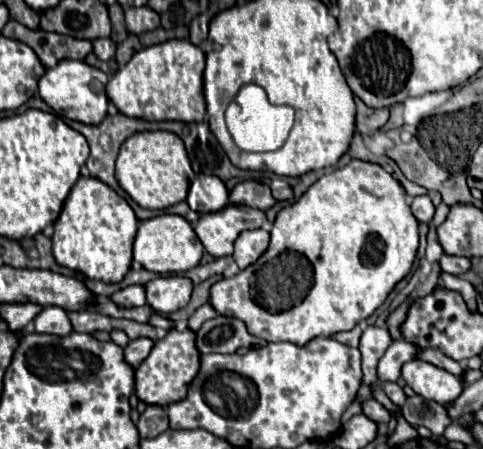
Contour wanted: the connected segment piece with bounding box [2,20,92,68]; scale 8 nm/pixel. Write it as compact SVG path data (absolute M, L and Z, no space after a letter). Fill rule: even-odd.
M12 20L4 26L2 36L30 46L44 68L52 68L60 60L84 60L92 52L92 42L80 42L62 34L44 34L44 30L28 30Z

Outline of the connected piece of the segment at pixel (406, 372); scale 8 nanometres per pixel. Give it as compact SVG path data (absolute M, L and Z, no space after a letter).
M424 360L406 362L402 366L402 378L418 396L438 404L448 404L462 392L462 384L454 374Z

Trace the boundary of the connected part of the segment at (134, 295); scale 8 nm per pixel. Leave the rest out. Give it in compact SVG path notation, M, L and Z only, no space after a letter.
M128 286L124 290L118 290L112 300L122 306L122 308L136 308L136 306L144 306L146 304L146 296L144 296L144 286Z

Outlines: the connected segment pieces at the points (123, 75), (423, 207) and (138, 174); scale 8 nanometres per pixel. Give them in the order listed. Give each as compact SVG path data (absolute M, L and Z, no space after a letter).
M168 40L156 46L148 46L132 56L106 84L106 96L120 114L128 118L158 122L202 122L206 116L206 102L202 92L204 52L190 40Z
M416 196L412 200L410 208L412 208L412 214L414 214L414 218L418 222L426 222L428 224L434 218L434 204L432 204L432 200L428 196Z
M138 132L132 138L128 138L124 142L124 146L120 148L118 160L116 160L116 180L120 184L120 188L142 208L146 210L164 210L168 206L174 206L182 200L186 200L188 196L188 186L190 186L190 178L188 174L193 174L191 162L188 160L184 142L172 134L172 132Z

